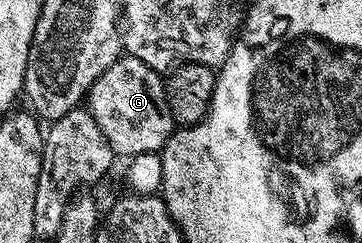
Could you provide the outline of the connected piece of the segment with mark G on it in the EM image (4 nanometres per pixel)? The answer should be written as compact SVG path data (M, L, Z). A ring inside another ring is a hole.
M128 55L118 57L99 79L95 79L87 94L87 108L99 123L103 135L107 135L118 158L132 159L144 153L160 153L175 132L162 74Z

